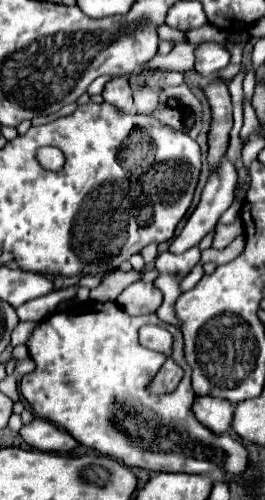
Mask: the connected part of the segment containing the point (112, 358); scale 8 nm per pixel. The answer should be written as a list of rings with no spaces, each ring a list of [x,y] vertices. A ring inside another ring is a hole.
[[[87,300],[79,306],[71,306],[65,312],[55,312],[43,320],[27,340],[29,356],[37,368],[23,376],[19,382],[19,392],[31,404],[35,412],[35,398],[39,416],[65,428],[79,444],[93,448],[101,454],[121,460],[125,466],[139,466],[153,472],[185,472],[185,474],[211,474],[215,468],[221,468],[229,474],[243,474],[247,470],[247,450],[241,442],[233,440],[227,432],[215,436],[191,416],[191,400],[195,398],[191,390],[191,368],[183,358],[183,336],[177,326],[161,322],[155,314],[147,316],[129,316],[115,302],[93,302]],[[143,324],[157,324],[171,332],[173,346],[171,358],[185,370],[183,380],[179,382],[173,394],[155,396],[147,392],[149,380],[157,374],[161,364],[167,360],[163,352],[143,348],[137,340],[137,330]],[[65,382],[71,382],[71,390],[65,388]]]

